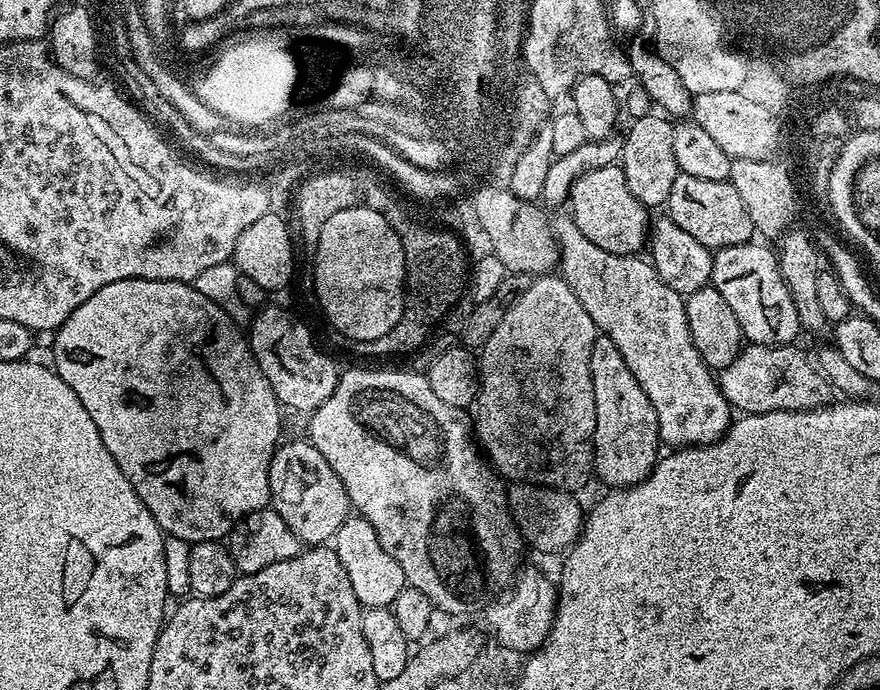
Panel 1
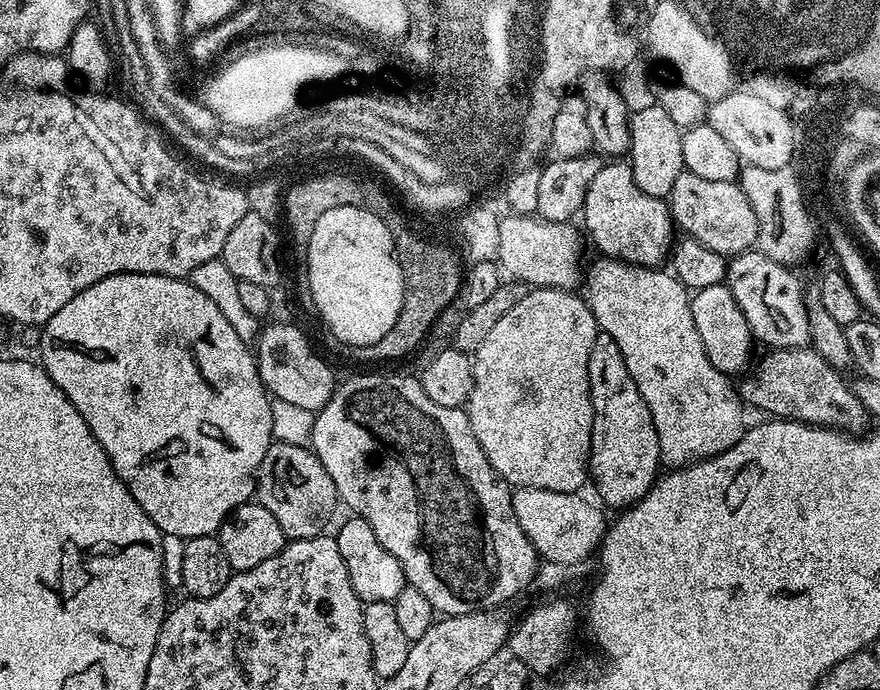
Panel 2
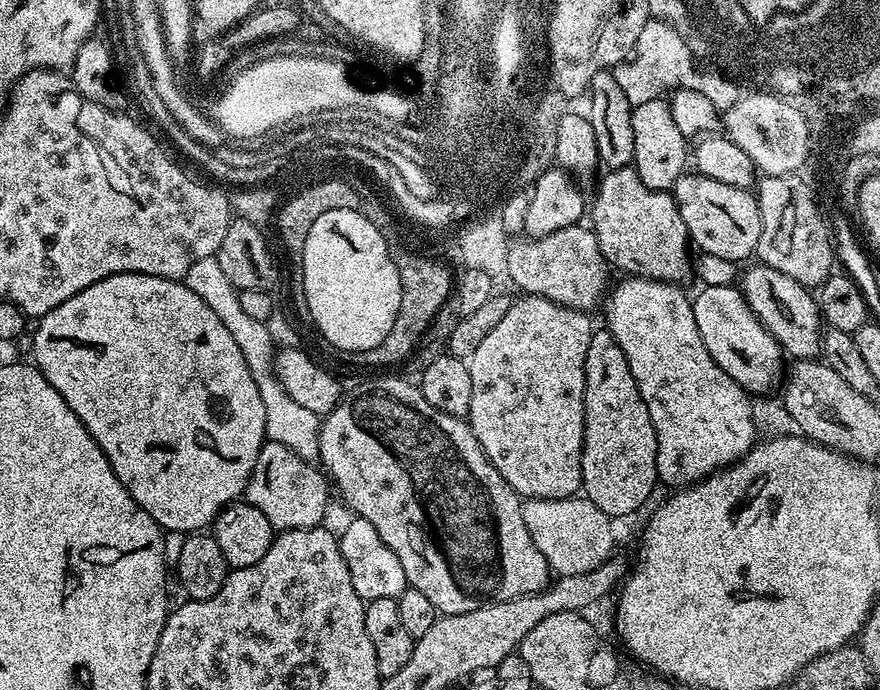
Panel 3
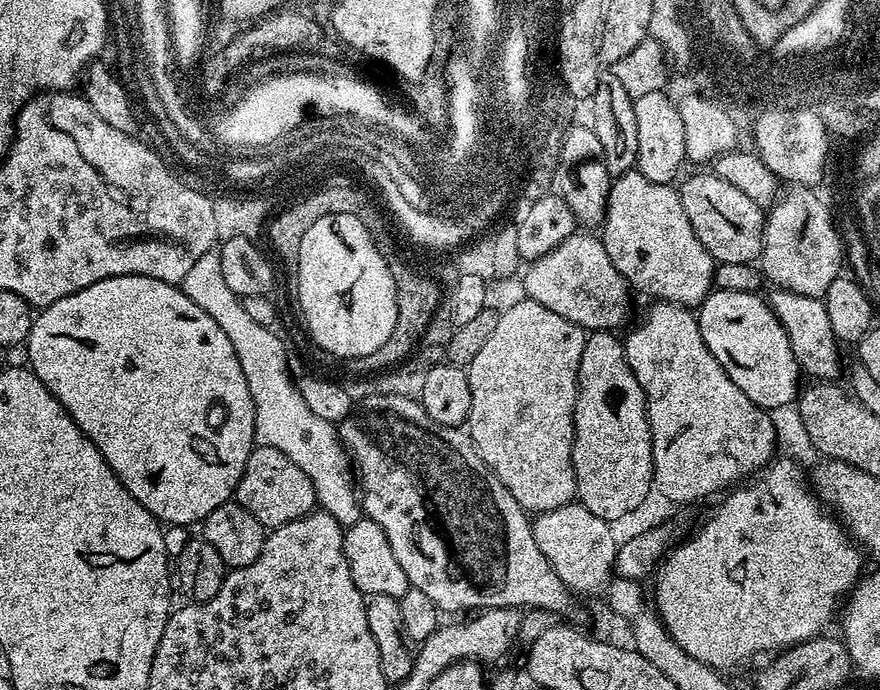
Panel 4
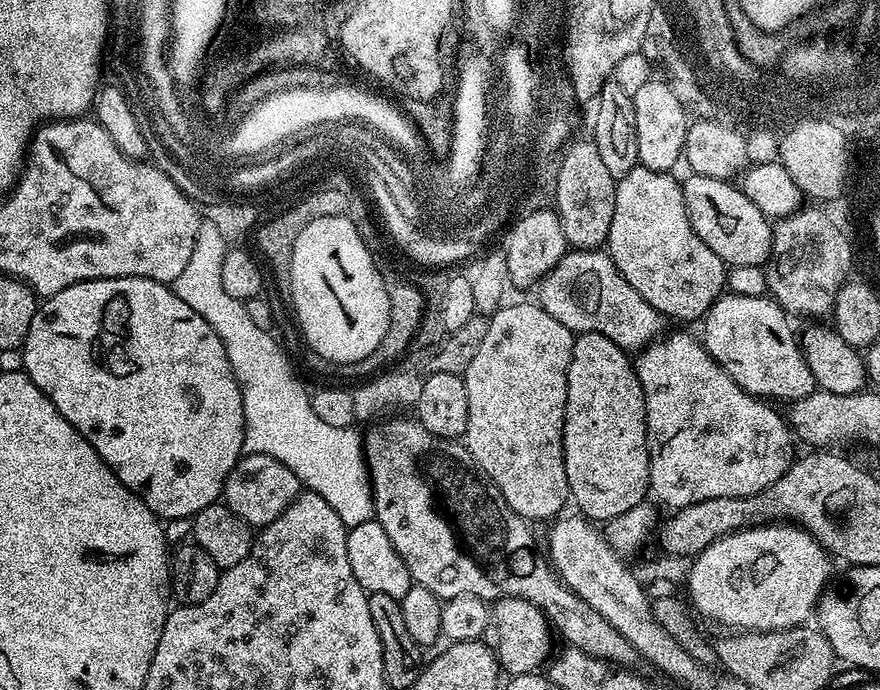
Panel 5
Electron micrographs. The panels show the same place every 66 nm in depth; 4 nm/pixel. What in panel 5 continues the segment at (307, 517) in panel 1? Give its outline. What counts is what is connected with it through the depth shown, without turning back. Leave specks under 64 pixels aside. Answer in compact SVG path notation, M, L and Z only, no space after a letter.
M244 454L226 478L222 503L234 510L234 514L238 514L242 522L246 522L254 530L259 530L274 522L274 518L278 518L278 514L282 514L286 506L296 501L301 491L300 479L294 474L294 470L286 470L282 462L266 454Z

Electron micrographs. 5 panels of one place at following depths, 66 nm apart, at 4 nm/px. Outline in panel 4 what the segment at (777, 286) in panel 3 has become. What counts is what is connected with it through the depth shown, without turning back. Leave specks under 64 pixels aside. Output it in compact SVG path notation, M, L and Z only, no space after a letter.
M781 288L773 289L774 291L768 296L769 304L772 307L772 312L779 318L780 324L787 332L787 337L790 338L790 348L794 353L794 358L798 362L801 371L808 377L812 376L818 382L830 382L837 379L837 374L840 370L840 354L838 347L840 342L836 339L836 335L831 329L829 314L826 313L823 299L815 296L806 296L794 294L792 291L786 291Z

